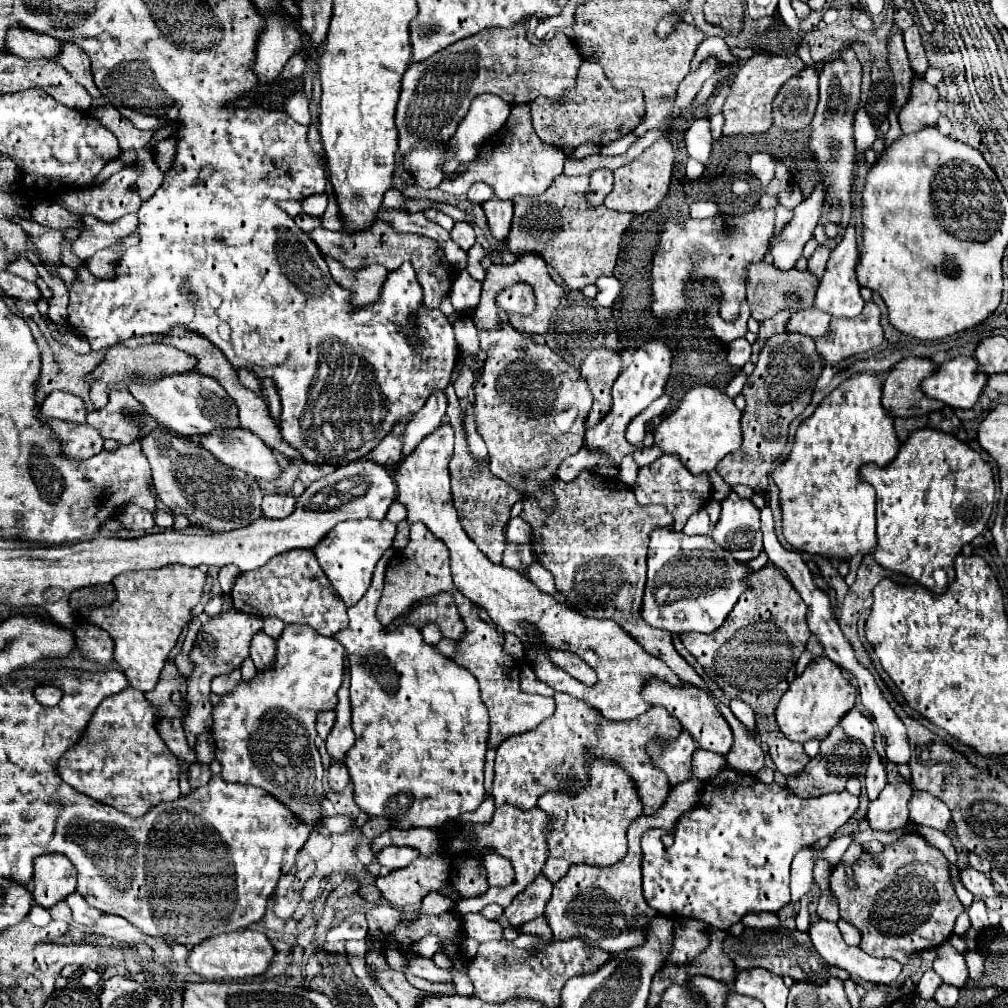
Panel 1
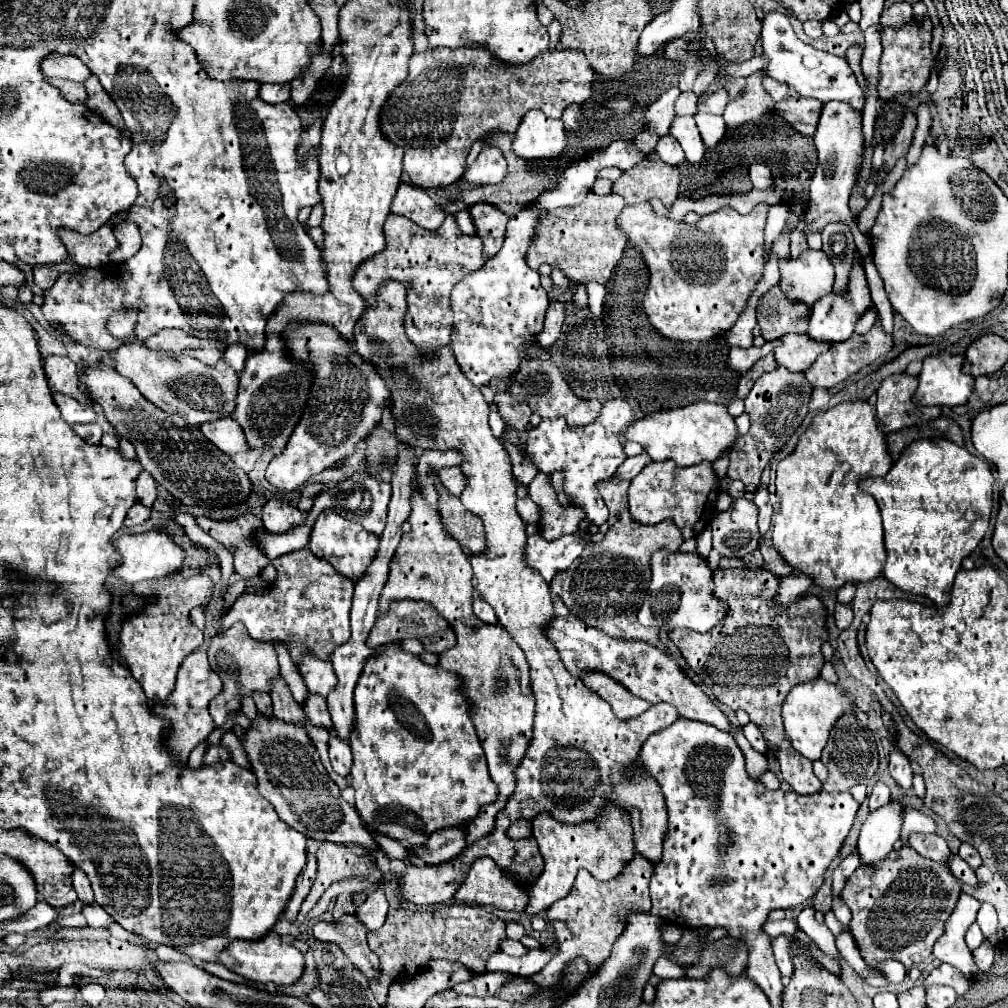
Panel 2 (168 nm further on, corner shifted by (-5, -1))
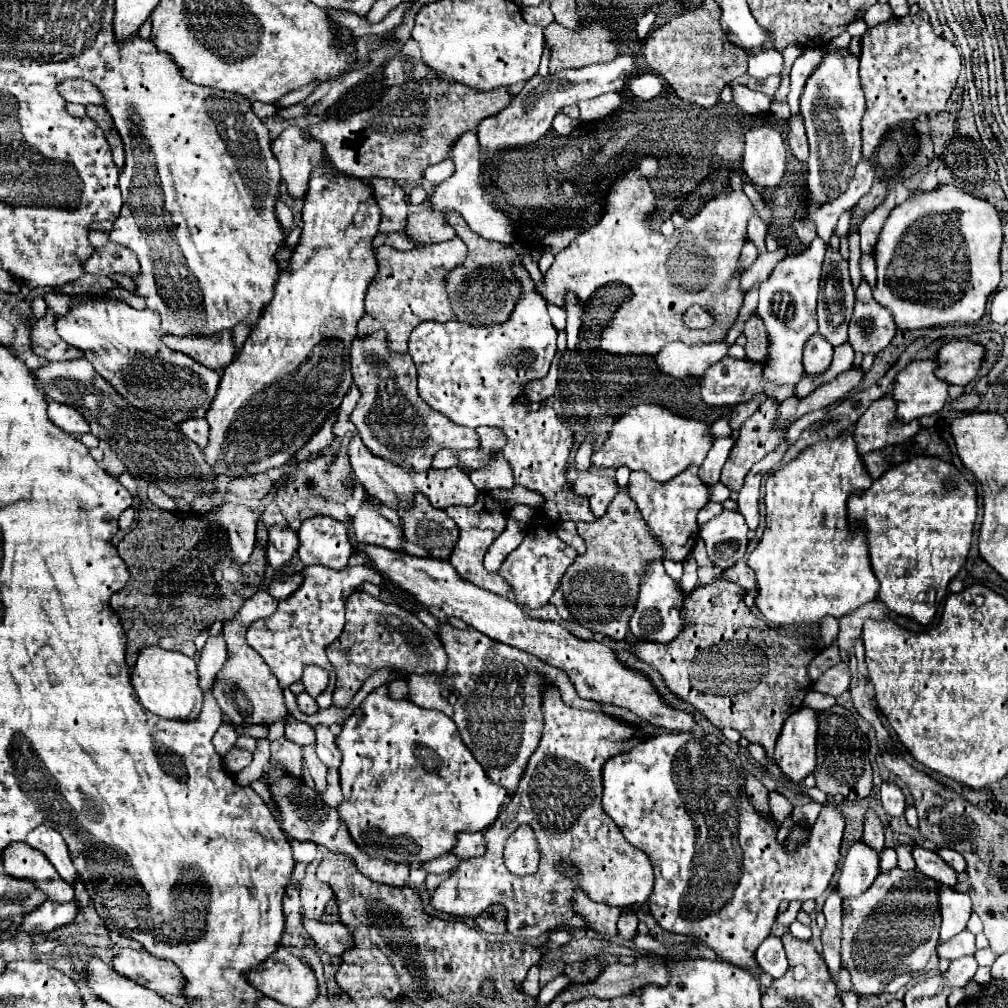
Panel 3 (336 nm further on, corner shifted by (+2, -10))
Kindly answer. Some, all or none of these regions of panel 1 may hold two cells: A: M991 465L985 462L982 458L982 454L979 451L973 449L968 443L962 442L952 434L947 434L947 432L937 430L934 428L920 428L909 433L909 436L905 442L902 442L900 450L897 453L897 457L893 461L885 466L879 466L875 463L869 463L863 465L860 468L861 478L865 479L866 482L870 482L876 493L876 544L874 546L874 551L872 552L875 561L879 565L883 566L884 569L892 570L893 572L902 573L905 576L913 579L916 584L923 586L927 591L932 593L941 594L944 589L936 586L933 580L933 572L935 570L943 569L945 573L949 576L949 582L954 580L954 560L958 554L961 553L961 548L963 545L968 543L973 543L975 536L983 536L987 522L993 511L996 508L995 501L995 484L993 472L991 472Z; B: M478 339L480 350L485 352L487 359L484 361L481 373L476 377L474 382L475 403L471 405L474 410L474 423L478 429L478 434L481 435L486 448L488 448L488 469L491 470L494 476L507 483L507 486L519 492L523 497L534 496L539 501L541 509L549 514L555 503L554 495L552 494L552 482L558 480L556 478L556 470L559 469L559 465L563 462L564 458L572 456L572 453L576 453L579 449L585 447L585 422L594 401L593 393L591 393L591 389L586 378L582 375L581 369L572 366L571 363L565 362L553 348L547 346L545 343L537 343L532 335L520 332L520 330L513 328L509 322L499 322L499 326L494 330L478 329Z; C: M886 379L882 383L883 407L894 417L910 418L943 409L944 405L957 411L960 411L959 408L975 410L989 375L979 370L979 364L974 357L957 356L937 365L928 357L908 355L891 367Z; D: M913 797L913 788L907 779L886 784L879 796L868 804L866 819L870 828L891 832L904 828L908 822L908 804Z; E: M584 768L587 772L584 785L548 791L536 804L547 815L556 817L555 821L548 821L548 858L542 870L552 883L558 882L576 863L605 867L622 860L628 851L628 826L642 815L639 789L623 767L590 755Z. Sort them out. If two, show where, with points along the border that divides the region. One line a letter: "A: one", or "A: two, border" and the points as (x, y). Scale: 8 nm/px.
A: one
B: one
C: two, border (938, 365), (937, 369), (920, 386), (921, 390), (928, 397), (939, 399), (944, 404)
D: one
E: one

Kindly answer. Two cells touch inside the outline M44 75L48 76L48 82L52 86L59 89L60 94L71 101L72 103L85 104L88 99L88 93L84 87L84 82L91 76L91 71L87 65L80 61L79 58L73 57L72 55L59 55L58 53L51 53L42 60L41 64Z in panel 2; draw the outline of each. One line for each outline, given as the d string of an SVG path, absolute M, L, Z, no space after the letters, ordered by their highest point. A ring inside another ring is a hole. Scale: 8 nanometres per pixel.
M51 53L42 60L41 68L48 78L63 79L63 81L74 83L84 84L91 76L87 65L72 55Z
M49 78L48 82L58 88L60 94L72 103L85 104L88 99L88 93L86 93L86 89L82 83L63 81L63 79L55 78Z

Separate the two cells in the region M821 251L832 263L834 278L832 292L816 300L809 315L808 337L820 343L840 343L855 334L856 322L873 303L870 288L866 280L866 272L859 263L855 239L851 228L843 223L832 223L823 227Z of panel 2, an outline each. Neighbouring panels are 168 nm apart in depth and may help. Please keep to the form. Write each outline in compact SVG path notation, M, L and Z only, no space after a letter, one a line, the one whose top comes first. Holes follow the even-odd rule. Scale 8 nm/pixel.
M832 223L823 227L821 232L821 251L824 251L833 266L832 292L846 293L853 262L857 259L857 247L851 228L843 223Z
M859 252L855 253L857 259L853 262L853 268L849 276L849 285L847 285L846 293L829 292L828 295L816 300L811 307L809 315L808 337L820 343L840 343L851 338L855 334L856 322L865 311L869 310L873 303L870 296L870 288L866 280L866 272L859 263Z

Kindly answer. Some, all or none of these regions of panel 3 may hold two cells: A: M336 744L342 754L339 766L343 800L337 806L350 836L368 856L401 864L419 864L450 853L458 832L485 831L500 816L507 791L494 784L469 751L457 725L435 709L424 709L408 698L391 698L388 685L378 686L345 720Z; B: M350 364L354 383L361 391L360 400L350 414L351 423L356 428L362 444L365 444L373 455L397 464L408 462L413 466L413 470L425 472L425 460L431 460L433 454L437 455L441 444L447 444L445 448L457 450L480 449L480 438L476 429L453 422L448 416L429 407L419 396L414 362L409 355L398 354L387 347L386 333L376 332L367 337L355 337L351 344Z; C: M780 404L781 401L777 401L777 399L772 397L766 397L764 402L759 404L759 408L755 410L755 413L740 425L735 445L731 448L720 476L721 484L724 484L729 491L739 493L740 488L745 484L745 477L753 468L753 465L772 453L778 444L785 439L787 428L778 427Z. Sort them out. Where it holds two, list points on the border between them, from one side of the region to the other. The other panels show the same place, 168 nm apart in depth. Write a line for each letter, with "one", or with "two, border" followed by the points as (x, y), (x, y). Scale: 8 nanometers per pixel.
A: one
B: one
C: one

